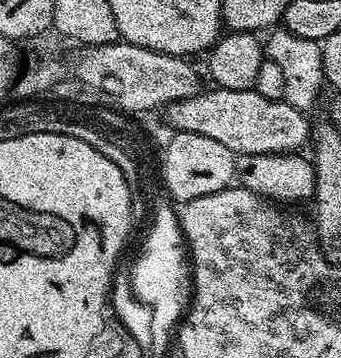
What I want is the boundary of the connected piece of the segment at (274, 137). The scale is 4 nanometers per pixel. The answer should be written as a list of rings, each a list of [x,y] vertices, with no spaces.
[[[216,86],[208,90],[196,92],[191,98],[183,101],[185,108],[184,131],[191,134],[203,134],[203,138],[211,138],[238,157],[254,156],[264,152],[274,154],[297,154],[301,147],[311,140],[310,117],[306,113],[295,110],[287,101],[263,98],[263,94],[247,90],[227,90]]]

